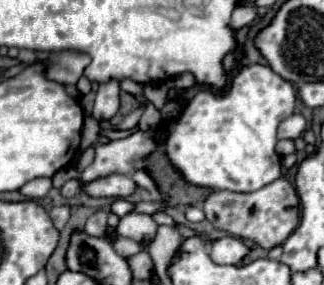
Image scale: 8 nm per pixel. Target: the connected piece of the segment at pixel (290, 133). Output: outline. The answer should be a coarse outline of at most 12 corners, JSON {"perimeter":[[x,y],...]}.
{"perimeter":[[293,114],[279,124],[279,138],[303,136],[307,128],[301,114]]}

